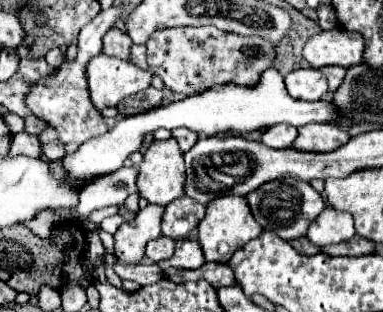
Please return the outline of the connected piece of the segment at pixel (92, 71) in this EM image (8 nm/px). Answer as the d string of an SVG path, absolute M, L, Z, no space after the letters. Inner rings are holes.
M101 53L87 65L87 83L93 107L101 111L147 89L151 85L151 71L143 71L131 65L131 61Z

